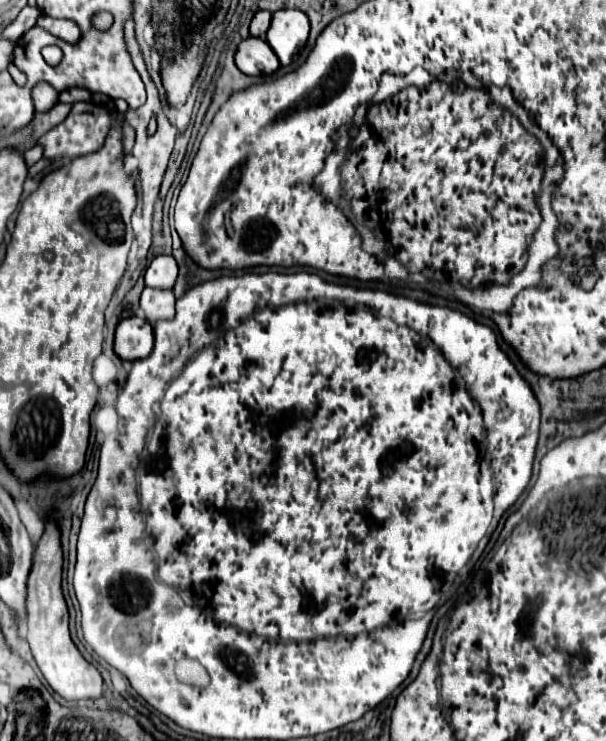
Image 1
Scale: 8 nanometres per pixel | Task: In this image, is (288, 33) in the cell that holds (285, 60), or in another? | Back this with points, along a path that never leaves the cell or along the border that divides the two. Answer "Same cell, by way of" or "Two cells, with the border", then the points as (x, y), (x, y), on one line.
Same cell, by way of (284, 47)

